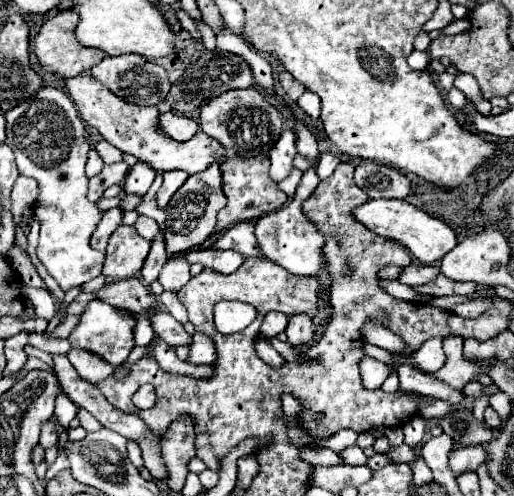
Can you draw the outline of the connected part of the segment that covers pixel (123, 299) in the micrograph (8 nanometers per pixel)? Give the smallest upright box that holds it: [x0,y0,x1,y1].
[95,278,159,314]

